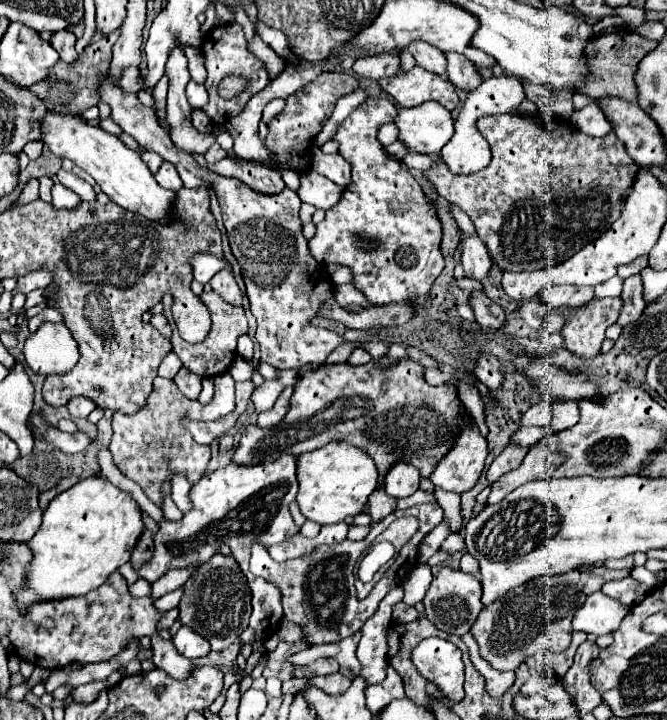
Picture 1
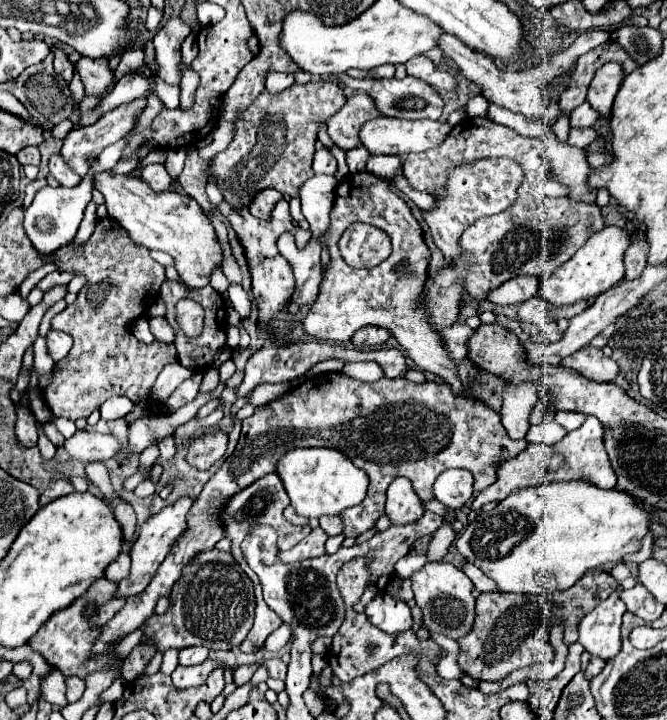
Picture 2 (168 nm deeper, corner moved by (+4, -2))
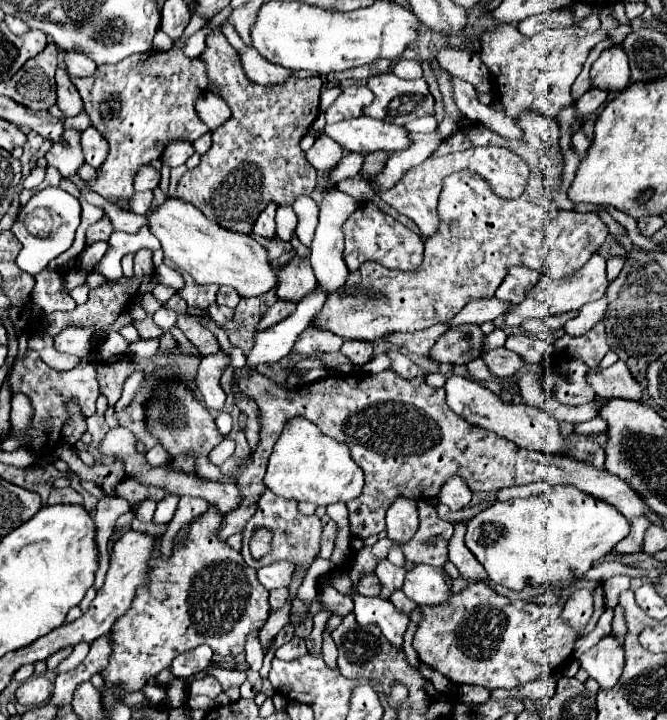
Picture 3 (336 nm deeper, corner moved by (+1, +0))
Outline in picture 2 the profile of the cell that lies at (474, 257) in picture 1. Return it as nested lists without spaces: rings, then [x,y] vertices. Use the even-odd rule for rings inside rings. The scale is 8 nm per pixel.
[[[486,159],[472,165],[456,167],[448,177],[446,193],[438,199],[438,207],[434,211],[424,211],[424,219],[430,225],[434,243],[444,253],[446,261],[456,261],[462,257],[460,239],[464,229],[482,215],[495,215],[510,207],[516,199],[516,189],[522,183],[522,169],[510,159]]]

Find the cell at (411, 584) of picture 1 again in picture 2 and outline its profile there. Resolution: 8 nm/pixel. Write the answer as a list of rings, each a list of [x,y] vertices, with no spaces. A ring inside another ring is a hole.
[[[378,595],[366,605],[366,615],[372,625],[386,633],[400,633],[412,627],[410,607],[404,601],[396,601],[388,595]]]

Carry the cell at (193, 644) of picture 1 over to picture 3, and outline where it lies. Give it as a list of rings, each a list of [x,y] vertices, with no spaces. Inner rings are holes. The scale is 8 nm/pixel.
[[[199,645],[199,647],[195,647],[193,651],[185,651],[185,653],[179,655],[177,659],[173,659],[173,663],[171,663],[171,673],[173,673],[173,677],[189,679],[189,677],[193,677],[195,673],[203,671],[203,669],[209,665],[211,657],[213,657],[211,647]]]

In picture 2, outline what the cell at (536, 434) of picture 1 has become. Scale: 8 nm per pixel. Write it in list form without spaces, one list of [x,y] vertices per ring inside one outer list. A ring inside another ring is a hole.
[[[556,421],[534,425],[526,435],[528,441],[544,443],[544,445],[556,445],[562,437],[564,437],[564,427],[560,427]]]

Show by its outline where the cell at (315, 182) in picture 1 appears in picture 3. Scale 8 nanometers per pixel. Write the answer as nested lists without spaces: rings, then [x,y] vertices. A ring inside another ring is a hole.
[[[277,301],[275,305],[271,305],[271,307],[263,313],[263,317],[259,319],[259,323],[255,325],[253,341],[255,341],[255,335],[257,335],[259,331],[263,331],[263,329],[267,329],[267,327],[271,327],[271,325],[283,321],[283,319],[289,317],[293,311],[295,311],[295,305],[293,305],[293,303],[281,303],[281,301]]]

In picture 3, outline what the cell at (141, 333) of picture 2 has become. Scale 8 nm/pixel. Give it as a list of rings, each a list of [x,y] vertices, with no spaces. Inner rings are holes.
[[[159,339],[140,340],[129,345],[127,353],[135,353],[137,357],[149,357],[155,353],[155,349],[158,349],[159,343]]]

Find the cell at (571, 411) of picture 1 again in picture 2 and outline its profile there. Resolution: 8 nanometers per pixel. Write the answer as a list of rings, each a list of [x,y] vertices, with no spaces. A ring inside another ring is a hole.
[[[558,411],[556,417],[554,417],[554,421],[558,425],[562,425],[566,431],[578,429],[584,423],[584,419],[586,419],[586,415],[582,415],[582,413],[570,413],[570,411],[566,411],[566,413],[564,411]]]

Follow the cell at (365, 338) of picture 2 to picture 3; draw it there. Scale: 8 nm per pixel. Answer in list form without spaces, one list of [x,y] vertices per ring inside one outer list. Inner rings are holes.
[[[343,343],[341,355],[345,355],[353,365],[365,365],[373,359],[373,345],[371,343]]]

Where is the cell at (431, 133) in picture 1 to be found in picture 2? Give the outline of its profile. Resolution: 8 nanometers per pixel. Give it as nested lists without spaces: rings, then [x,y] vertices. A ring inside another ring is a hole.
[[[380,115],[362,127],[360,137],[362,137],[362,145],[374,155],[400,155],[402,157],[414,151],[428,151],[428,149],[440,147],[450,131],[452,131],[452,125],[442,123],[442,121],[430,121],[430,119],[410,121],[410,119],[394,119],[394,117]]]

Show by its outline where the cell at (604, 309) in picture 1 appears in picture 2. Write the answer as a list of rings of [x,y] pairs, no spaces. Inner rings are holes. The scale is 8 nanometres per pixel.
[[[582,347],[580,351],[562,359],[562,365],[592,381],[614,381],[618,375],[618,365],[610,357],[604,357],[604,353],[596,347]]]

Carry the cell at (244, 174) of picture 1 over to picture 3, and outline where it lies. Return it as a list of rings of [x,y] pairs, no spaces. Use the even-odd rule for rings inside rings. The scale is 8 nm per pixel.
[[[269,205],[257,219],[255,227],[253,227],[253,233],[259,235],[259,237],[265,237],[265,239],[275,239],[277,233],[275,233],[275,211],[277,207]]]

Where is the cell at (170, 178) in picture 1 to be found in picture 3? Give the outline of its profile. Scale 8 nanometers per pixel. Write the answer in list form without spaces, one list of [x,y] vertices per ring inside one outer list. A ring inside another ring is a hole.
[[[143,165],[137,173],[135,173],[135,179],[133,179],[133,185],[135,185],[135,191],[147,191],[147,189],[155,189],[159,185],[159,171],[153,169],[151,165]]]

